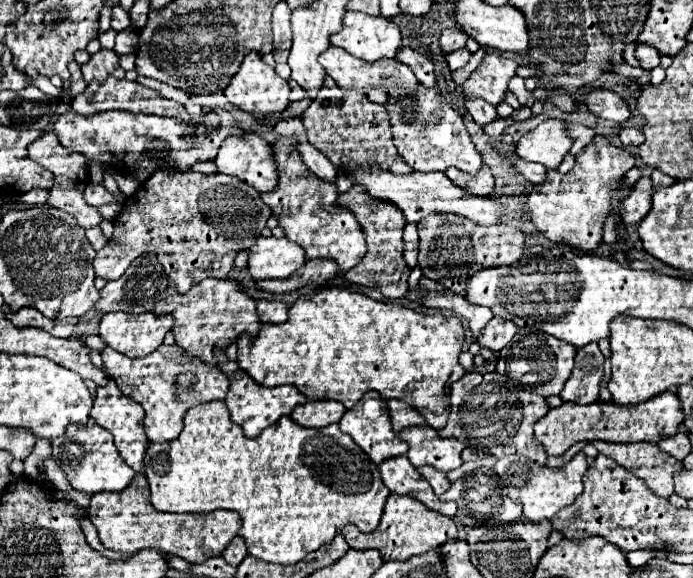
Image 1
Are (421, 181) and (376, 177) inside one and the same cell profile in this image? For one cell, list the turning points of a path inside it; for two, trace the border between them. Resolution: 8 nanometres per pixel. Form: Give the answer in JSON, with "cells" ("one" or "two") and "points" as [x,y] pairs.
{"cells":"one","points":[[399,187]]}

